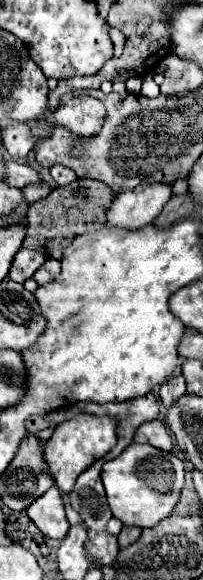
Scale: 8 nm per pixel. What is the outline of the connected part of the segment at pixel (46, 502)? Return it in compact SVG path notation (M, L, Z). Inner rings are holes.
M54 486L48 490L44 496L40 496L28 510L28 516L36 522L40 532L48 538L62 540L68 534L68 520L66 520L66 510L64 502L60 496L60 490Z

